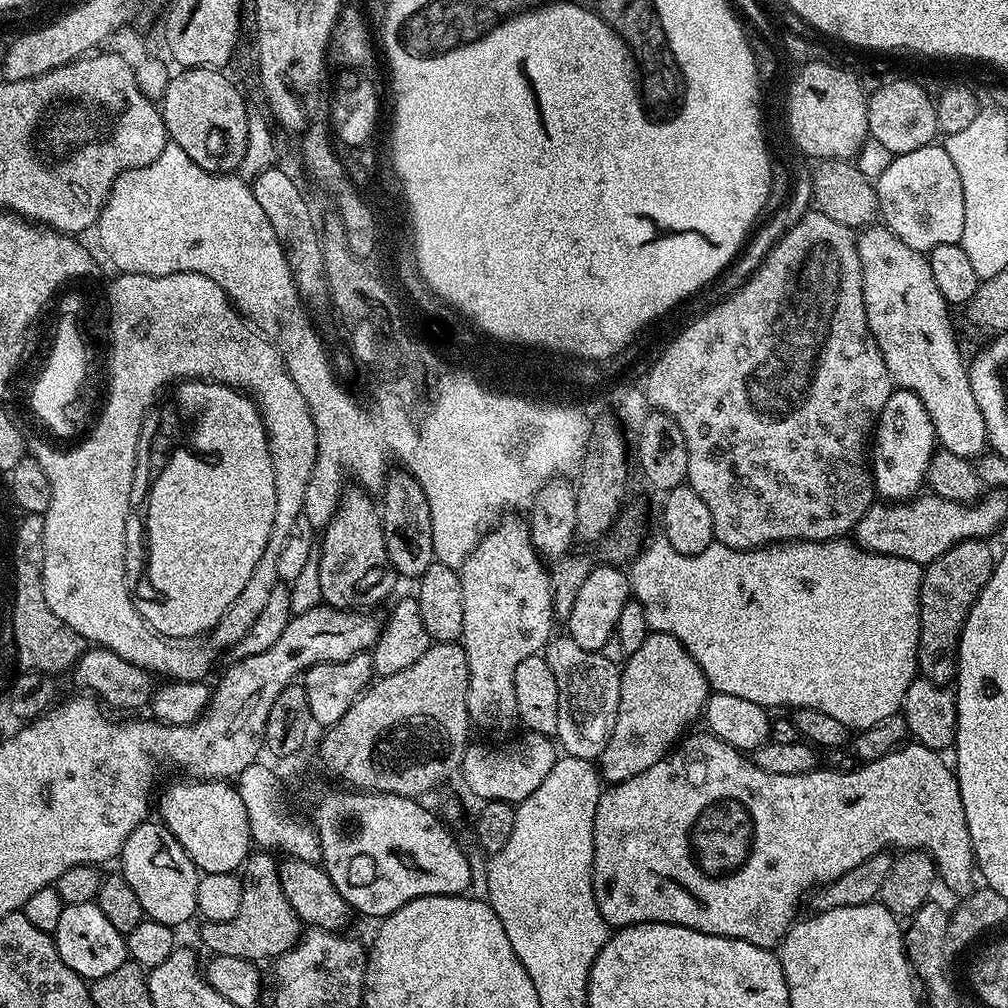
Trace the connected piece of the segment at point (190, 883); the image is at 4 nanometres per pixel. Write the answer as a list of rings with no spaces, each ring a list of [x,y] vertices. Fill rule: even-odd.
[[[145,822],[136,827],[126,838],[124,849],[119,854],[122,875],[130,882],[138,902],[142,902],[145,917],[154,922],[179,926],[191,916],[197,915],[196,895],[200,876],[196,863],[182,850],[178,838],[162,822]]]

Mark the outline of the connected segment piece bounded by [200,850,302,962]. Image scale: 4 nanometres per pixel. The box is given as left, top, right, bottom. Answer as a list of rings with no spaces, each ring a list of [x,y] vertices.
[[[256,850],[242,865],[242,902],[238,914],[226,922],[213,920],[201,923],[200,940],[209,948],[209,953],[230,958],[242,958],[253,962],[271,961],[286,954],[293,948],[302,935],[302,922],[294,914],[294,906],[286,902],[282,892],[278,860],[271,851]]]

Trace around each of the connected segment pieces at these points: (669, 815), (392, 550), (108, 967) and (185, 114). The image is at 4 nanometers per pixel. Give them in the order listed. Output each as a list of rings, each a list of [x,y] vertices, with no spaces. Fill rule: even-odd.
[[[707,730],[693,731],[685,735],[667,756],[662,757],[650,770],[634,774],[622,782],[605,787],[600,793],[598,810],[594,814],[594,870],[592,885],[594,898],[602,918],[613,929],[627,928],[630,924],[677,924],[702,934],[729,936],[745,940],[759,948],[775,949],[797,919],[796,907],[800,899],[807,897],[817,886],[828,884],[834,878],[854,870],[858,862],[866,862],[874,854],[885,850],[919,850],[931,856],[936,864],[939,879],[950,891],[967,894],[974,888],[974,857],[970,842],[970,826],[966,826],[966,810],[962,806],[962,794],[956,781],[956,773],[943,760],[939,751],[928,749],[917,742],[905,742],[877,760],[861,763],[853,772],[823,772],[806,774],[770,774],[756,765],[755,759],[739,752],[734,746],[722,742],[722,738]]]
[[[403,470],[396,472],[385,479],[381,493],[383,496],[380,497],[381,524],[386,540],[387,558],[397,575],[405,579],[417,579],[435,561],[429,500],[421,484],[412,475]]]
[[[96,903],[65,904],[59,909],[59,914],[54,933],[56,949],[62,962],[66,962],[66,966],[70,966],[70,970],[78,973],[85,982],[106,978],[106,974],[118,970],[118,966],[129,959],[125,933],[114,930],[114,925]]]
[[[188,68],[170,79],[160,100],[169,139],[182,147],[186,156],[202,170],[216,175],[239,169],[246,152],[250,109],[239,88],[221,69]]]

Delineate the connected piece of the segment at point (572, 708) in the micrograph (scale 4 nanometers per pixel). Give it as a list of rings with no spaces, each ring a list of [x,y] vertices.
[[[566,634],[553,635],[542,652],[558,682],[558,730],[555,739],[567,755],[595,761],[606,750],[618,718],[620,668],[604,652],[582,650]]]

